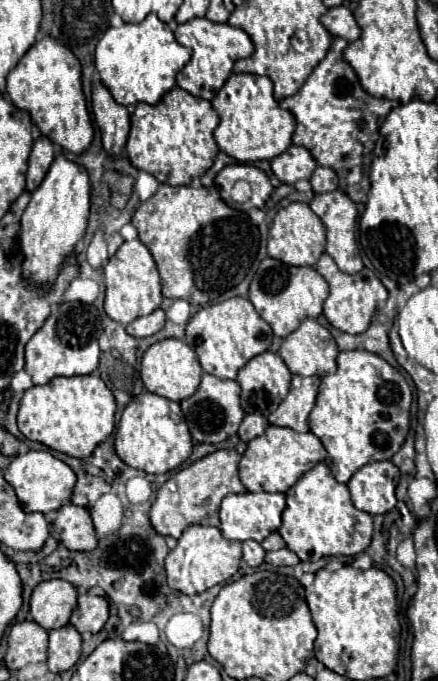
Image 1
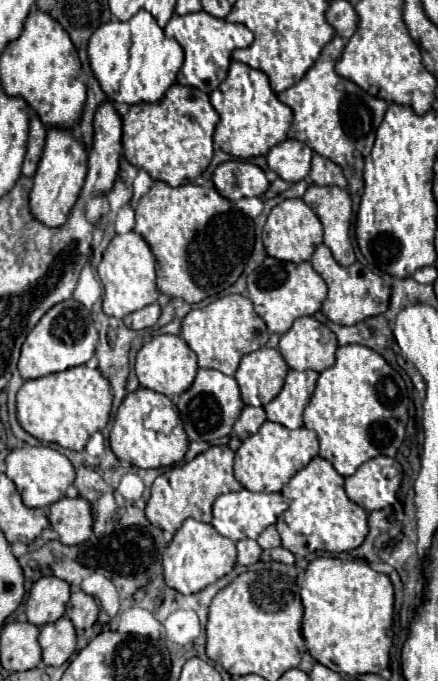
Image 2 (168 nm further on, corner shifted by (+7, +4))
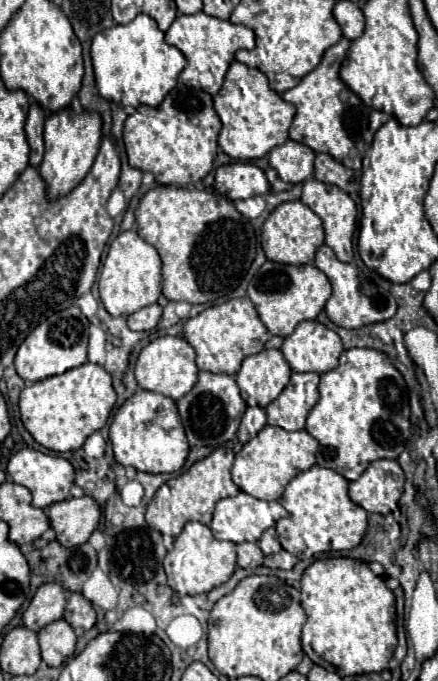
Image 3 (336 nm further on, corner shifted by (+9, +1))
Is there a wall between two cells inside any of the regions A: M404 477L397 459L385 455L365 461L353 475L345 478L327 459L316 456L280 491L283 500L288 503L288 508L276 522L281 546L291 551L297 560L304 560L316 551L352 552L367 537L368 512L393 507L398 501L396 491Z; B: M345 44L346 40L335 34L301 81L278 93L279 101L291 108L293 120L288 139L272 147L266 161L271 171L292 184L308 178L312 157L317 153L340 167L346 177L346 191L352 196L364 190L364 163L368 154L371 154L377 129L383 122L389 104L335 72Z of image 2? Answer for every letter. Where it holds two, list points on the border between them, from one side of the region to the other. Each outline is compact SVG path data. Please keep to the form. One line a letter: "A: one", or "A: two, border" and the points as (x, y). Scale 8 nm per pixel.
A: two, border (344, 478), (343, 487), (346, 496), (368, 511)
B: two, border (288, 138), (295, 138), (304, 142), (314, 152)

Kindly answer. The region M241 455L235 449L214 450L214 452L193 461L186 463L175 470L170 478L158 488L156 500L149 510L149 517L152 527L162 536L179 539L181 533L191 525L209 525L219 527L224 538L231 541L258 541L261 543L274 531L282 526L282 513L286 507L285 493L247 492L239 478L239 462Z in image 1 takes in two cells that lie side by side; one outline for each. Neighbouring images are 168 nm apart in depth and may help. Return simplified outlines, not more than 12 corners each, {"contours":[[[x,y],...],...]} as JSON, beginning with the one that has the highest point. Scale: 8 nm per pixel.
{"contours":[[[214,452],[175,470],[149,510],[179,539],[191,525],[220,528],[230,494],[246,493],[241,455]],[[285,493],[222,499],[220,532],[261,543],[282,526]]]}

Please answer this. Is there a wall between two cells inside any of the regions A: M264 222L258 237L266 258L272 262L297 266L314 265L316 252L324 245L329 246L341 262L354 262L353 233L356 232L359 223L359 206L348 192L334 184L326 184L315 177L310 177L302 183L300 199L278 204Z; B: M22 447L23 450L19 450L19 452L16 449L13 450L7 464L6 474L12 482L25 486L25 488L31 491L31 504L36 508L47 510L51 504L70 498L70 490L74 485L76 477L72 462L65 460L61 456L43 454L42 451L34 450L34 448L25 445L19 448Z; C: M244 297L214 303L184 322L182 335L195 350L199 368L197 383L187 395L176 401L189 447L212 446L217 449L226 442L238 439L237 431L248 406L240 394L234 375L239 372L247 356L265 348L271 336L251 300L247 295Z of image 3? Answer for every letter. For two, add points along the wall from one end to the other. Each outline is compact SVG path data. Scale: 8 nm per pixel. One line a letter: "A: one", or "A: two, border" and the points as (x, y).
A: two, border (299, 201), (302, 201), (321, 220), (324, 244)
B: one
C: two, border (199, 371), (206, 370), (233, 375)

